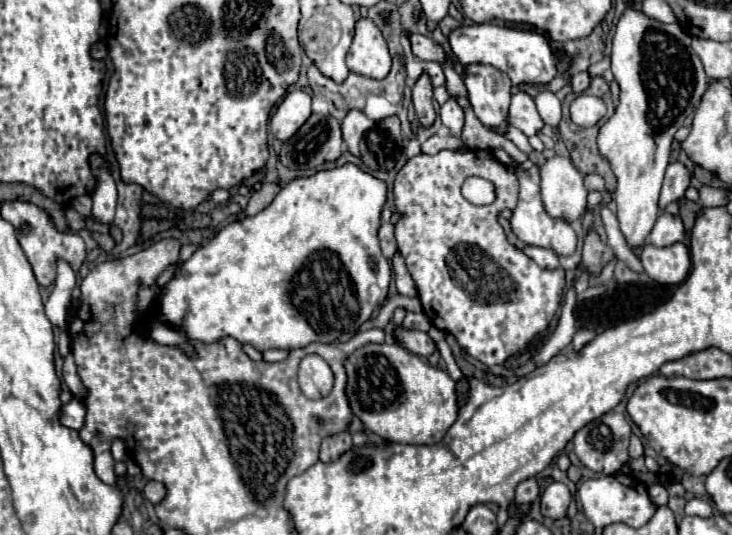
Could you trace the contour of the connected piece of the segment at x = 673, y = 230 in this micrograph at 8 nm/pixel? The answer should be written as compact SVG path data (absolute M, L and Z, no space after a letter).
M669 213L659 215L659 219L649 235L649 243L653 243L655 247L669 247L683 239L685 239L685 229L683 229L681 217L675 217Z

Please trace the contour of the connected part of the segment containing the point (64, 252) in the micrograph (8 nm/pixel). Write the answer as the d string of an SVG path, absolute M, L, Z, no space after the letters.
M7 201L7 203L1 203L1 217L7 219L15 227L19 245L25 251L25 255L27 255L31 267L33 267L37 283L43 289L53 285L53 281L57 277L57 261L59 259L67 261L75 273L83 265L83 259L87 255L83 237L77 235L77 233L59 233L53 225L51 215L45 209L41 209L33 203L27 203L27 201Z

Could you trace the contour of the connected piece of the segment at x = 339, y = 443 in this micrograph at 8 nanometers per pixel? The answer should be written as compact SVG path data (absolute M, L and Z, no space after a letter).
M349 433L327 437L327 439L323 439L323 443L321 443L319 459L321 459L321 463L333 463L333 461L337 461L345 451L349 451L351 447L353 447L353 443L351 443L351 435L349 435Z

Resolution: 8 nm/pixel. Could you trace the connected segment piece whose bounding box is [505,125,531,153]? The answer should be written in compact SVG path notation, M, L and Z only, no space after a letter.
M507 127L507 131L505 131L505 137L509 139L509 141L513 141L521 151L525 151L525 153L531 153L531 145L529 145L529 139L517 129L517 127Z

